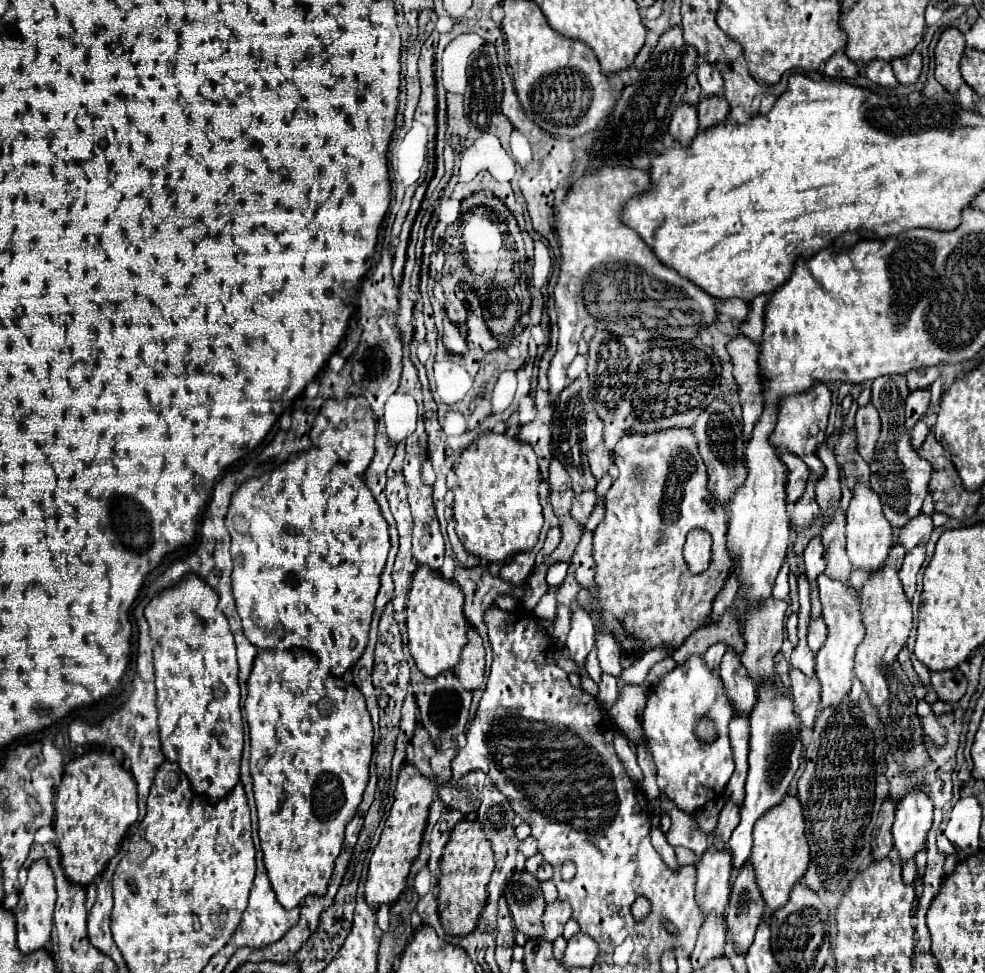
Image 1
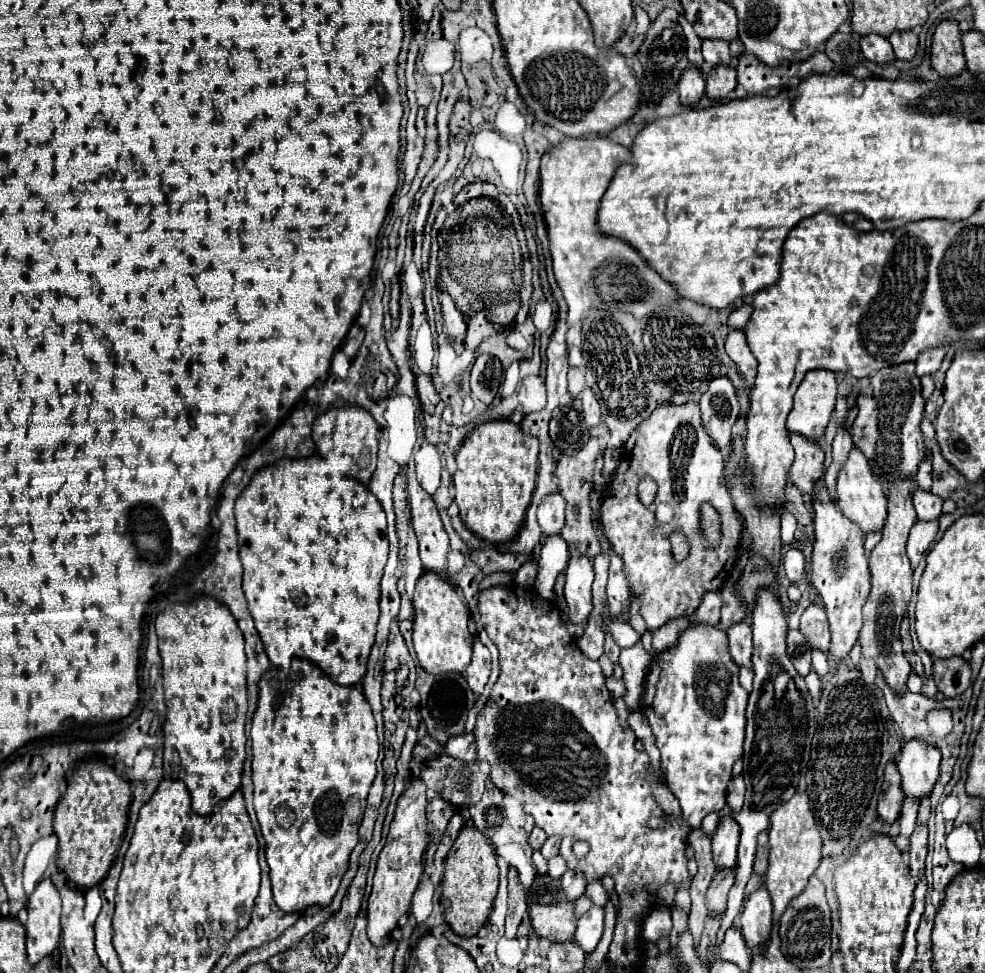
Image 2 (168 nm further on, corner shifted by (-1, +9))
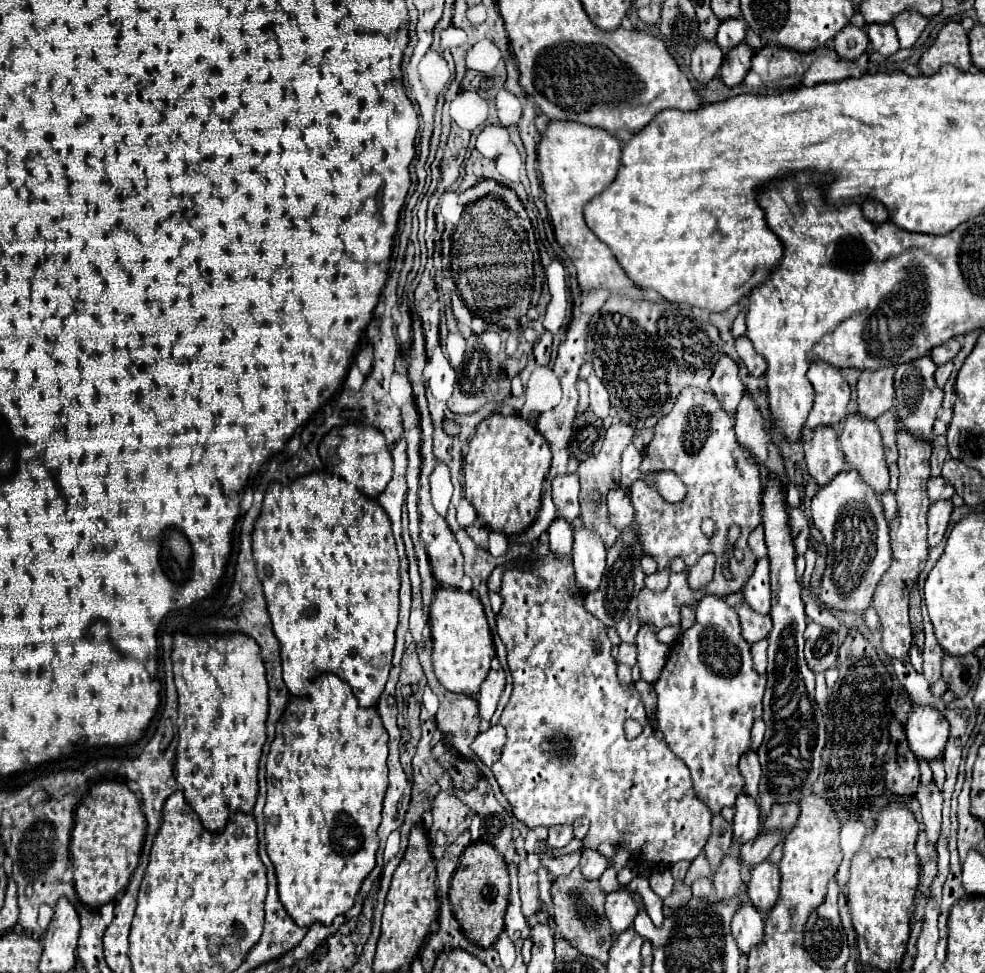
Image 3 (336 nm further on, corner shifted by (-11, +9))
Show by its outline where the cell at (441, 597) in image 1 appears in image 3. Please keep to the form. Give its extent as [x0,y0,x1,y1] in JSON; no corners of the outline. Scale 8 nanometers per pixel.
[430,589,496,695]

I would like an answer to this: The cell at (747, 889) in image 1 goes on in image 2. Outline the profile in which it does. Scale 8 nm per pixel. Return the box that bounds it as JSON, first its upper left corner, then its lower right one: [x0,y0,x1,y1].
[754,831,768,875]

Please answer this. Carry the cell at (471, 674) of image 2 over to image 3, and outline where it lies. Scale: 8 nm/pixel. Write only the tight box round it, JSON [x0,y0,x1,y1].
[478,657,506,721]

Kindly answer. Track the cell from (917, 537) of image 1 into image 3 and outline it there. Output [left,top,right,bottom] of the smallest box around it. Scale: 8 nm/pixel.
[928,477,954,501]

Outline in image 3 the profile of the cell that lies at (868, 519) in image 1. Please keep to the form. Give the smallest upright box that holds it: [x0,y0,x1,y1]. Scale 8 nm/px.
[840,413,890,495]

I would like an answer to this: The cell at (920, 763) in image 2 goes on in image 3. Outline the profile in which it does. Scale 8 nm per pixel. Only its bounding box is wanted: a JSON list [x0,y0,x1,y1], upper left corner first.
[906,705,948,763]

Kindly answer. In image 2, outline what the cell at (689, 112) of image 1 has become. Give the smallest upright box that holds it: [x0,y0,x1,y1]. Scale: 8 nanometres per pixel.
[678,65,704,107]

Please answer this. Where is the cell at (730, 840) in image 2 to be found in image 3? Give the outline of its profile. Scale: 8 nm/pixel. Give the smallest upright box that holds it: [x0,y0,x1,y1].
[734,791,762,843]

